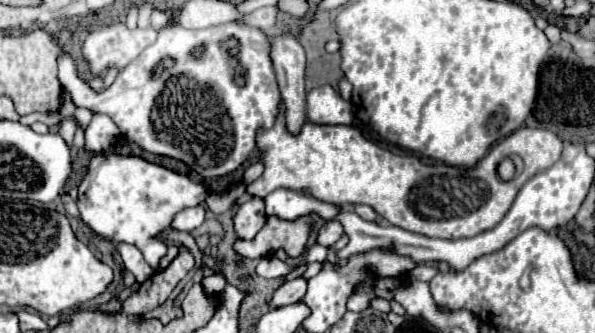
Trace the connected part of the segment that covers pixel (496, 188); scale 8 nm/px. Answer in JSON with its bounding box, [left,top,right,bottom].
[248,102,562,238]

